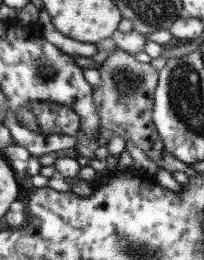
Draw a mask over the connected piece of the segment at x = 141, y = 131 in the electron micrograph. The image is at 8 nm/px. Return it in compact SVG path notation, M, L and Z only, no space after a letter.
M114 49L105 61L100 65L100 84L94 86L94 98L99 106L102 117L102 129L94 136L88 136L80 125L58 125L58 115L44 115L44 103L36 102L31 107L22 109L22 121L30 129L40 134L64 135L78 139L78 145L74 152L88 158L94 158L94 151L100 147L106 147L112 137L122 137L126 141L132 141L134 146L144 152L152 149L152 145L160 137L159 130L153 120L155 111L155 91L160 80L158 69L154 69L150 63L136 61L134 54L122 49Z

